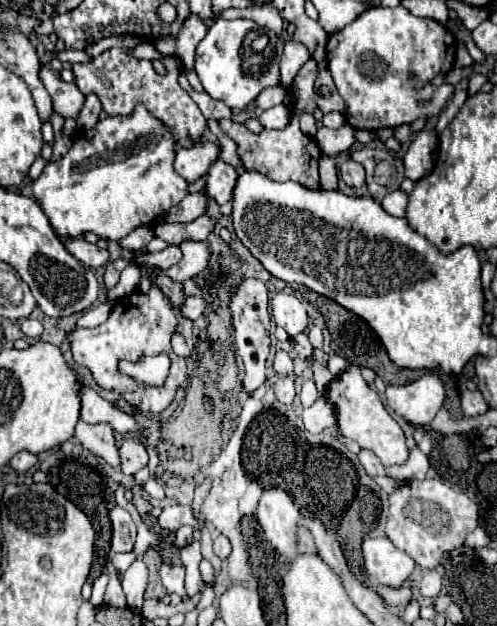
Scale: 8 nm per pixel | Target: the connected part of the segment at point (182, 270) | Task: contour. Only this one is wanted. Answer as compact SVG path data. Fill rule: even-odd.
M184 240L180 244L182 250L182 260L168 268L166 274L174 280L174 282L184 282L188 278L194 278L196 274L200 274L202 270L206 270L208 260L210 260L210 248L208 242L196 242L196 240Z

